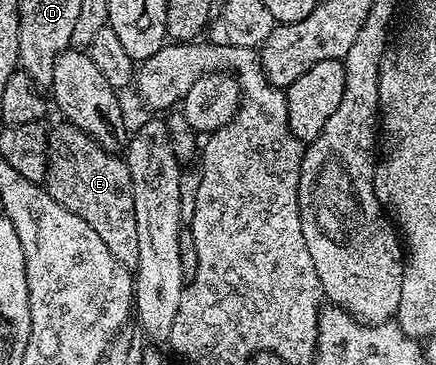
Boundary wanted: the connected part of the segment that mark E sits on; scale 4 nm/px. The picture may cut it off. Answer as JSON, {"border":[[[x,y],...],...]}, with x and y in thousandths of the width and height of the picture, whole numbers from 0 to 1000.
{"border":[[[147,332],[133,334],[131,351],[112,359],[112,405],[108,408],[108,474],[99,504],[106,523],[144,573],[172,584],[172,595],[190,595],[227,649],[236,649],[236,671],[255,682],[264,715],[305,737],[319,715],[317,625],[310,619],[310,559],[303,540],[300,474],[294,452],[275,422],[236,408],[227,386],[200,375],[190,353]]]}

